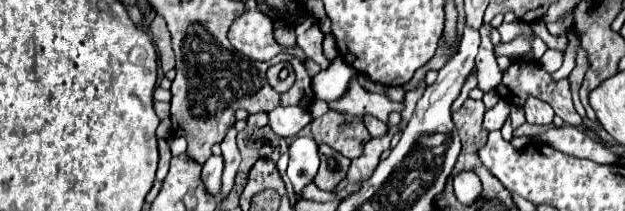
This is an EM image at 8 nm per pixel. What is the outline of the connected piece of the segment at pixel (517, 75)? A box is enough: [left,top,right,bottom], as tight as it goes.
[498,62,582,126]

